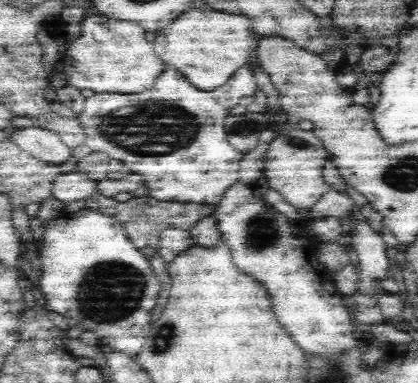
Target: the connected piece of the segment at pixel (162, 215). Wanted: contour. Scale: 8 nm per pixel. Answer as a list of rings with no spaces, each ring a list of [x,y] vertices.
[[[99,192],[93,193],[84,202],[87,208],[111,215],[117,221],[121,221],[123,225],[127,225],[125,229],[129,234],[129,240],[133,242],[133,246],[137,250],[147,256],[149,261],[158,253],[159,236],[164,229],[177,228],[188,231],[200,219],[213,214],[216,208],[215,204],[165,203],[165,201],[159,201],[151,196],[131,198],[131,201],[127,201],[127,203],[119,203],[114,198],[105,197]]]

